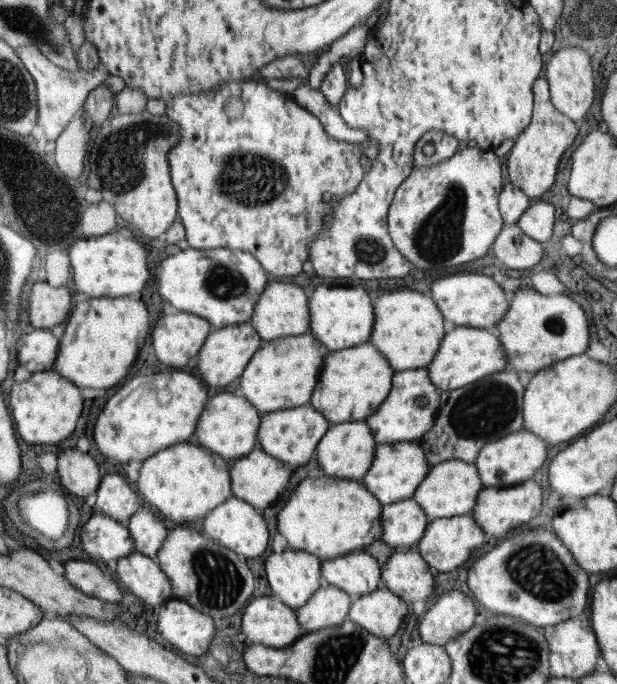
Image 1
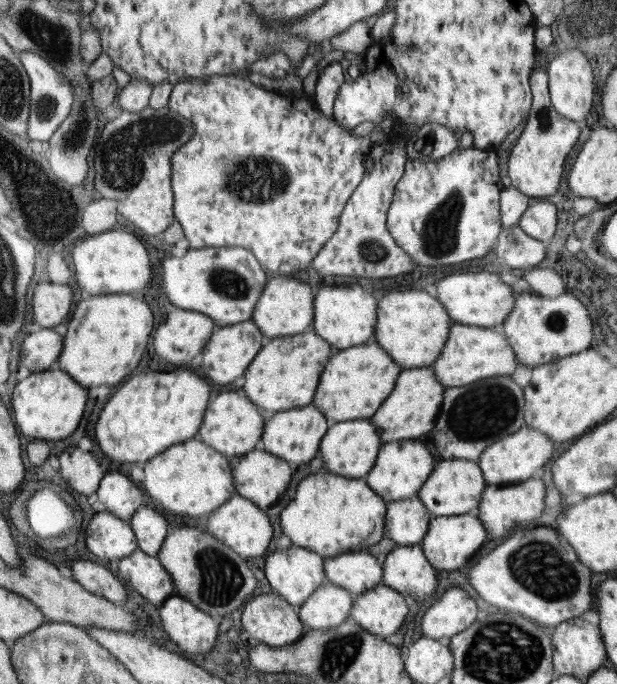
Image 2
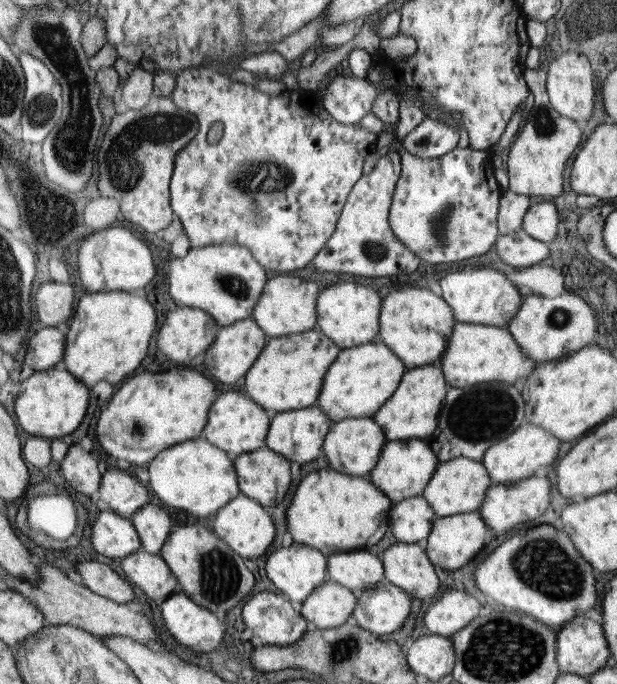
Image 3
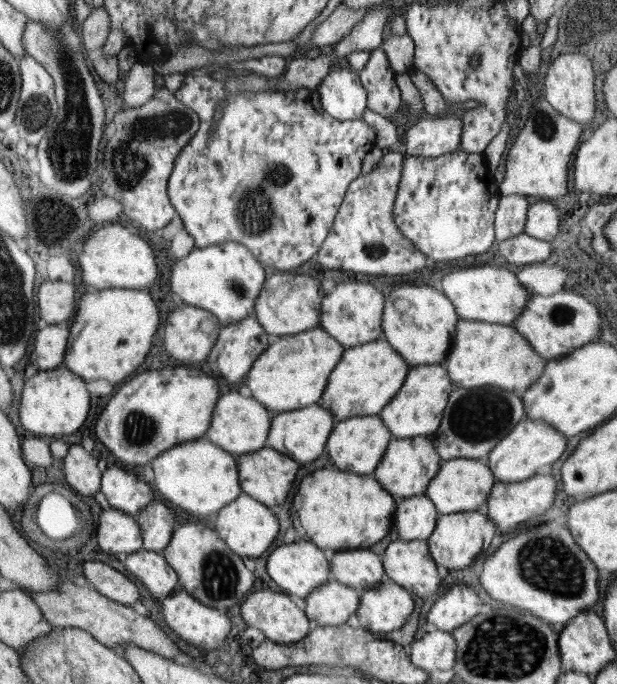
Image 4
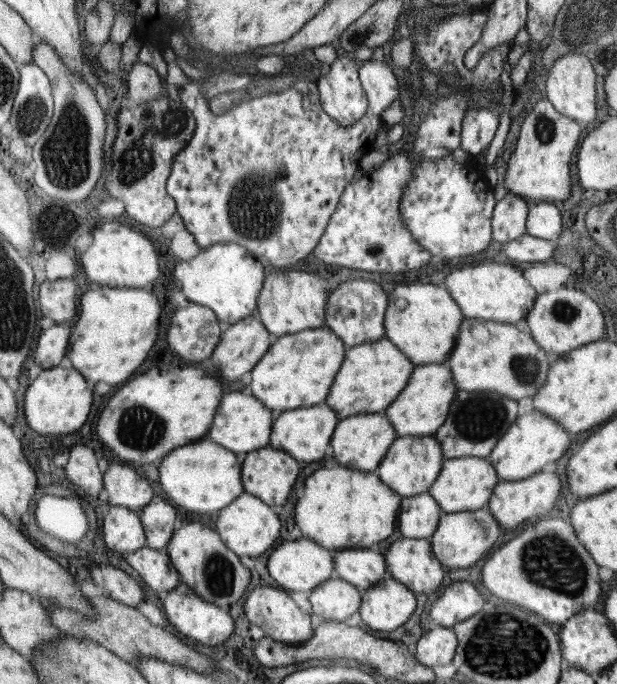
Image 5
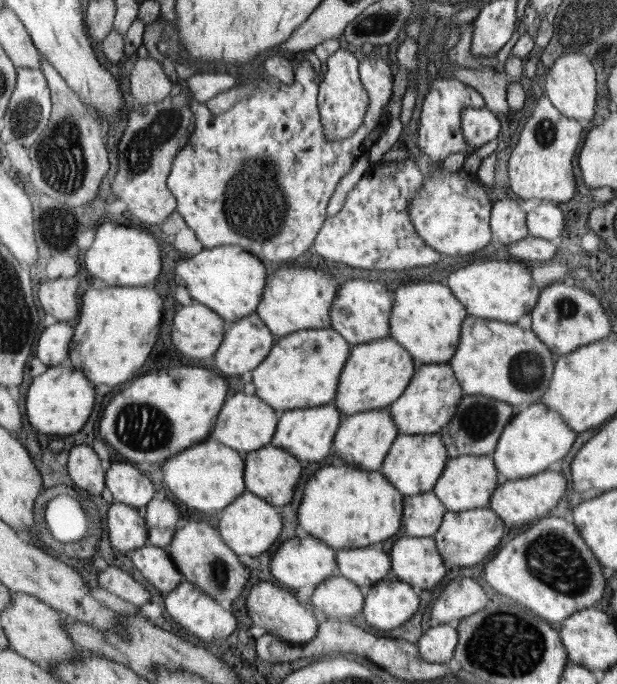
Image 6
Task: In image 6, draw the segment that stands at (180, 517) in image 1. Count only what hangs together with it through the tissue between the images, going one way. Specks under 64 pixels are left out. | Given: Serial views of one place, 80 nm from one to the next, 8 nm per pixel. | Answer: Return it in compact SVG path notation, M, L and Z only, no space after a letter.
M210 437L210 440L212 442L202 442L202 446L194 445L192 450L186 450L186 454L178 454L178 458L170 457L170 462L166 460L158 465L162 468L162 478L172 500L180 500L196 512L221 512L247 490L247 486L244 486L244 460L240 452L214 438Z

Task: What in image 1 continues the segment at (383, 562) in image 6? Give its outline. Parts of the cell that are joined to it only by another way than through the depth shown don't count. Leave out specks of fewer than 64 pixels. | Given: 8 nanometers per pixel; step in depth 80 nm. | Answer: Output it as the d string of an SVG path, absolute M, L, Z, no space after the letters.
M366 550L322 561L321 576L323 584L337 587L353 599L371 594L382 585L381 567Z

